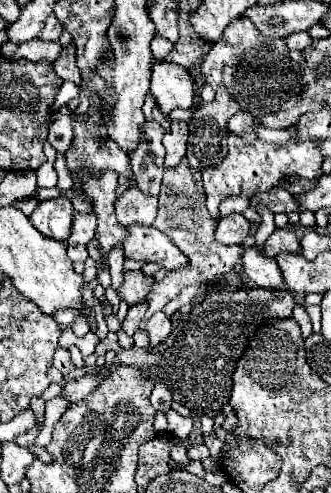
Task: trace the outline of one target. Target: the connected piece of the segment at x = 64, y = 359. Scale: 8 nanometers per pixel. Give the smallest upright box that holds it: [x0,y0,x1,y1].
[54,348,74,374]

